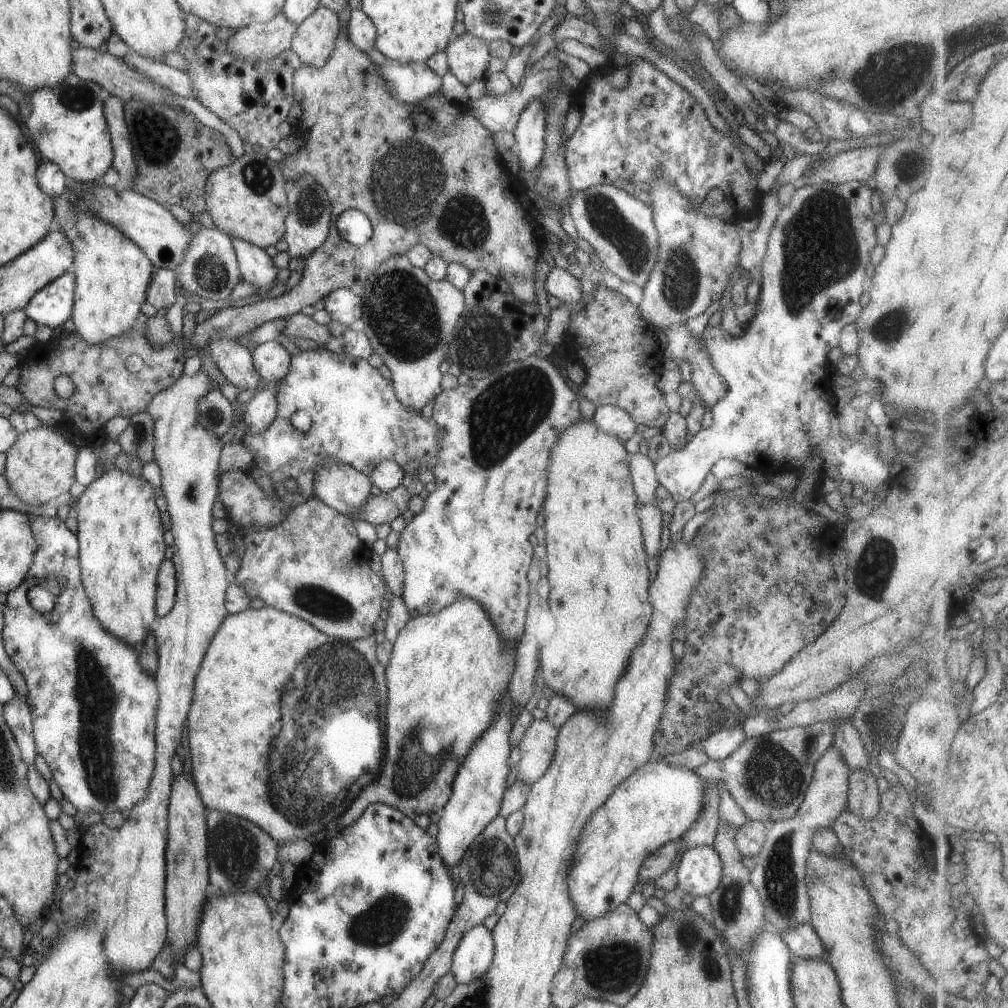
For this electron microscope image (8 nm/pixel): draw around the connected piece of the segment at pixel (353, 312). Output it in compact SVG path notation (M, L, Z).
M339 288L332 290L324 299L325 309L332 320L350 326L362 316L362 298L359 298L351 289Z

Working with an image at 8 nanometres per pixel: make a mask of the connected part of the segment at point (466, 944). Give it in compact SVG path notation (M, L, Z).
M483 924L466 930L454 950L451 972L460 984L474 982L490 968L494 958L492 933Z

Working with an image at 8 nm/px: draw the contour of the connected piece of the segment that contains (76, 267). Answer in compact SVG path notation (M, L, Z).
M75 181L53 198L53 216L58 219L57 230L68 236L74 248L72 271L76 276L76 286L71 320L75 332L88 344L102 344L108 338L126 336L132 326L138 324L140 306L146 302L156 268L148 255L128 236L86 210L80 188L80 182Z

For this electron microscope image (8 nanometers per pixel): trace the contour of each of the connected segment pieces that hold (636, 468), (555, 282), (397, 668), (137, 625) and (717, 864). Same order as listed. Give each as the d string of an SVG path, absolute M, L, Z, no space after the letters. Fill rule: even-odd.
M640 452L630 456L630 480L634 484L637 495L637 506L646 506L654 500L656 490L660 485L655 472L654 460Z
M556 265L552 267L547 276L545 290L550 296L559 298L561 302L567 302L575 306L577 302L580 302L584 298L580 279Z
M468 596L458 598L438 614L428 614L408 619L393 642L389 661L385 663L385 676L388 688L388 718L386 718L386 760L380 778L365 786L342 816L334 820L332 829L346 828L374 803L386 804L408 818L420 814L440 812L451 795L452 784L460 764L472 750L476 740L494 724L500 708L500 700L509 690L512 674L516 670L516 644L504 642L496 626L492 624L488 612L478 600ZM460 702L468 702L468 714L460 708Z
M110 469L104 472L99 478L93 480L86 486L82 496L78 498L77 501L77 511L78 511L78 542L79 542L79 562L81 566L81 576L82 582L84 584L86 594L90 598L92 604L92 610L94 610L94 616L98 618L98 622L102 624L102 628L106 632L110 632L114 638L122 640L124 644L130 644L130 646L135 646L138 648L142 642L145 640L147 635L152 631L152 627L156 622L156 574L158 574L160 564L165 559L166 552L166 542L164 542L164 530L162 524L162 518L160 513L162 513L163 506L161 500L154 497L154 487L151 486L150 482L139 476L136 478L133 474L126 473L120 469Z
M712 845L688 848L676 869L675 892L708 897L720 886L722 870L722 859Z

